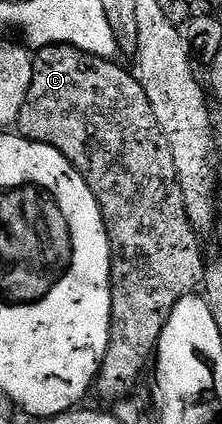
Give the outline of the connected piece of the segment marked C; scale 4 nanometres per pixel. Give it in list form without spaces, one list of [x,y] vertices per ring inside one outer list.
[[[47,46],[43,50],[36,50],[33,54],[33,78],[32,86],[28,88],[27,102],[21,108],[17,121],[17,130],[22,137],[31,142],[49,144],[77,168],[77,172],[89,184],[93,196],[103,213],[103,222],[107,225],[107,235],[111,238],[111,339],[109,348],[105,352],[105,360],[99,368],[97,379],[97,394],[110,400],[123,400],[127,394],[139,382],[139,376],[143,368],[148,367],[149,361],[156,353],[159,345],[159,337],[169,320],[169,312],[187,294],[194,294],[200,289],[203,272],[205,269],[205,257],[199,251],[199,238],[194,226],[192,226],[189,216],[185,212],[185,200],[181,196],[181,184],[177,180],[177,164],[173,164],[173,152],[169,152],[169,140],[161,132],[161,124],[157,124],[157,116],[153,116],[153,108],[149,104],[149,96],[141,88],[141,84],[135,78],[130,69],[122,70],[118,66],[118,61],[109,58],[98,58],[84,50],[78,50],[76,46]]]

